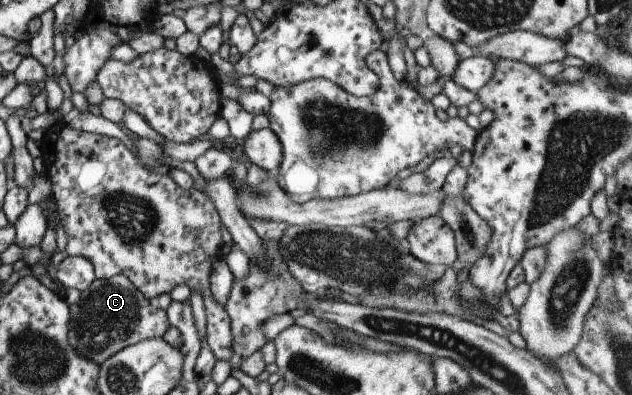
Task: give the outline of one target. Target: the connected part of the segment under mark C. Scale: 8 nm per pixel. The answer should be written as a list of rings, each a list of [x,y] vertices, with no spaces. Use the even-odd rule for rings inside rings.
[[[123,275],[104,280],[95,278],[90,287],[80,293],[80,300],[70,308],[68,343],[72,349],[101,366],[112,355],[146,339],[162,338],[170,329],[166,310],[154,303]]]

